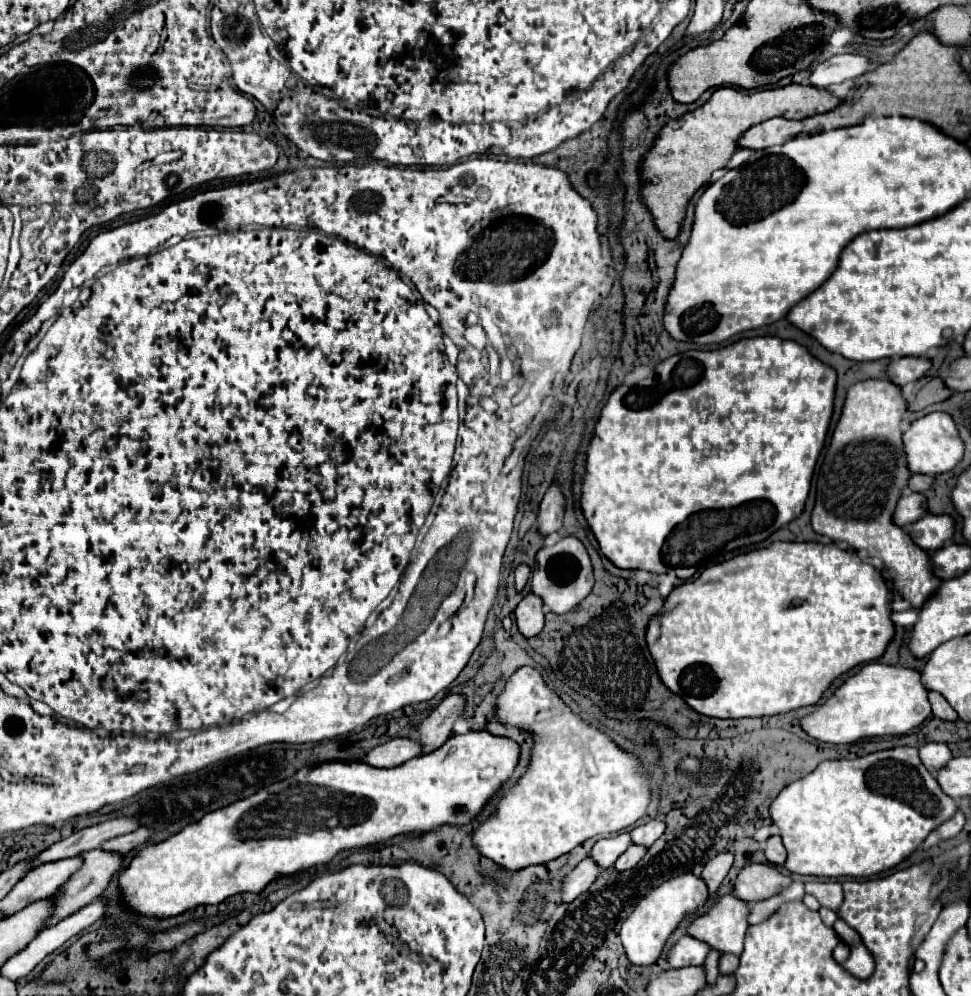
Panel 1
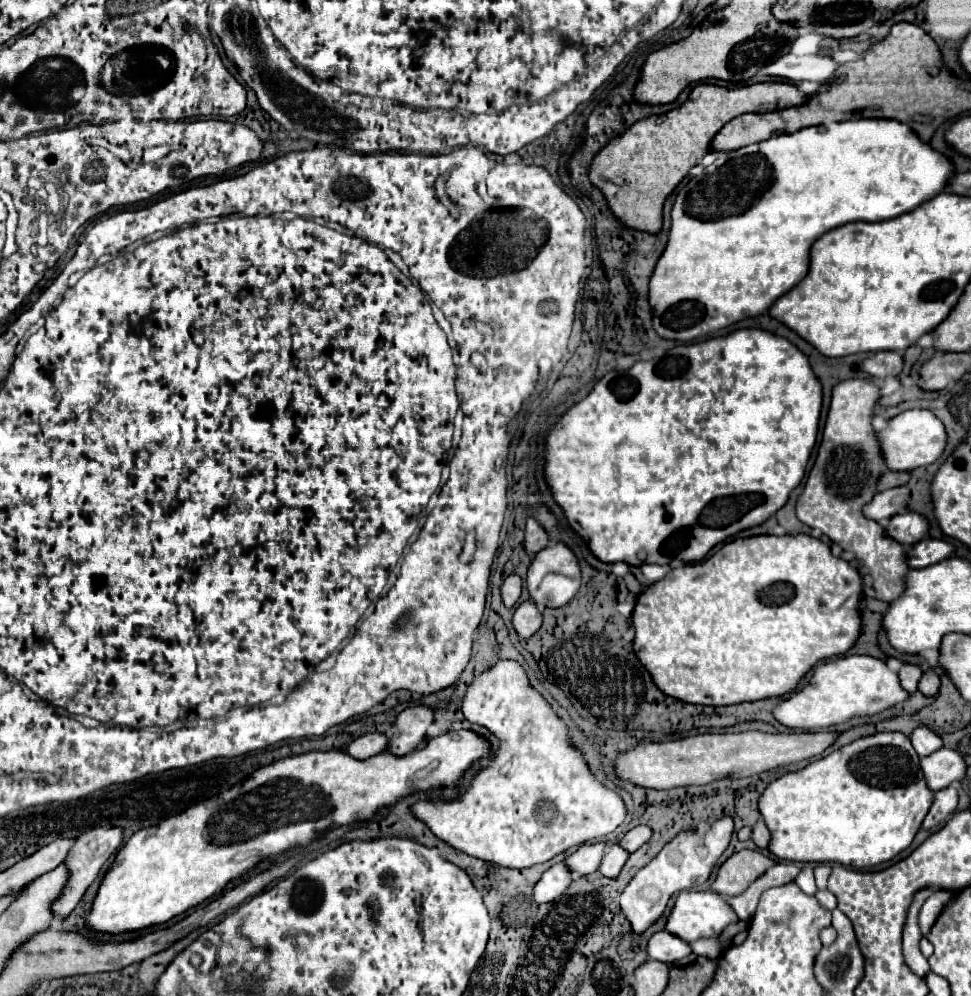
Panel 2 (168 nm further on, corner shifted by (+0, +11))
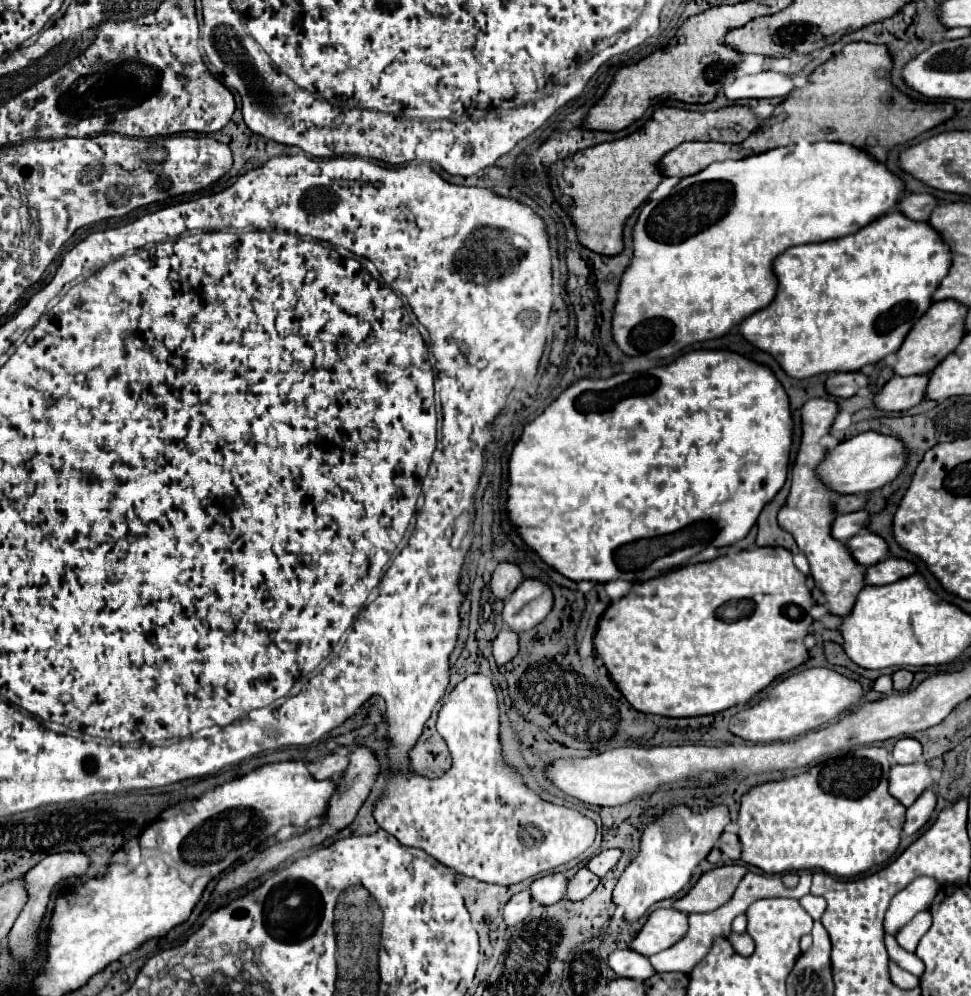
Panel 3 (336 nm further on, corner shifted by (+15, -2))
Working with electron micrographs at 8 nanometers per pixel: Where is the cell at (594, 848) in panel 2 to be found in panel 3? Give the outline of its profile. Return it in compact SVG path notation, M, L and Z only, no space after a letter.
M552 873L552 875L538 877L530 885L530 897L538 905L554 905L560 899L564 899L566 883L568 879L564 877L564 873Z

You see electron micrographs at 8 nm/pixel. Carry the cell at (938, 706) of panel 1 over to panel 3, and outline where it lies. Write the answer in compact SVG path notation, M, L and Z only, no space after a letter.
M900 669L900 671L896 671L894 675L892 675L892 683L894 683L894 691L906 691L908 687L910 687L910 683L912 683L912 673L910 671L906 671L906 669Z

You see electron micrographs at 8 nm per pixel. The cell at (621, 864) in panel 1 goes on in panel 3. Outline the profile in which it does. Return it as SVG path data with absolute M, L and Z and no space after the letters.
M582 867L568 881L566 899L570 899L570 901L582 901L582 899L586 899L598 887L598 883L600 883L600 879L594 873L588 873L588 869Z

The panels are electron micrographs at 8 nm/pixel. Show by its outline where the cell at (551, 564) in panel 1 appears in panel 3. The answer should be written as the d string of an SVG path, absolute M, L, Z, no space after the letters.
M526 579L508 601L504 601L502 621L514 633L522 633L544 621L554 605L550 587L536 579Z

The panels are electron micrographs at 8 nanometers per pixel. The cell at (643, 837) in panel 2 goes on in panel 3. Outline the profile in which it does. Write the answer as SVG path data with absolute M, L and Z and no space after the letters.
M608 849L608 851L602 851L596 857L592 857L586 863L586 869L590 869L598 877L604 877L618 863L618 859L620 859L620 849Z

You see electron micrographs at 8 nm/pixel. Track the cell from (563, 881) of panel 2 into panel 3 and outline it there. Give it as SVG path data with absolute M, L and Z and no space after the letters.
M522 891L518 895L514 895L506 907L504 907L504 923L508 927L520 923L528 913L532 911L532 899L528 897L528 891Z

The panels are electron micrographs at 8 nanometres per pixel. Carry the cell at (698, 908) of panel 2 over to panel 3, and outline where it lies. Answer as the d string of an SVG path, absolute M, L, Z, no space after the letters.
M656 909L650 913L638 935L630 941L630 949L644 957L656 955L684 937L688 931L686 921L688 917L676 909Z

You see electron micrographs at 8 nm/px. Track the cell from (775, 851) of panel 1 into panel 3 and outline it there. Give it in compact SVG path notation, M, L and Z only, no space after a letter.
M724 831L716 843L716 847L730 859L738 861L740 859L740 843L738 843L738 835L736 833L730 833L730 831Z

